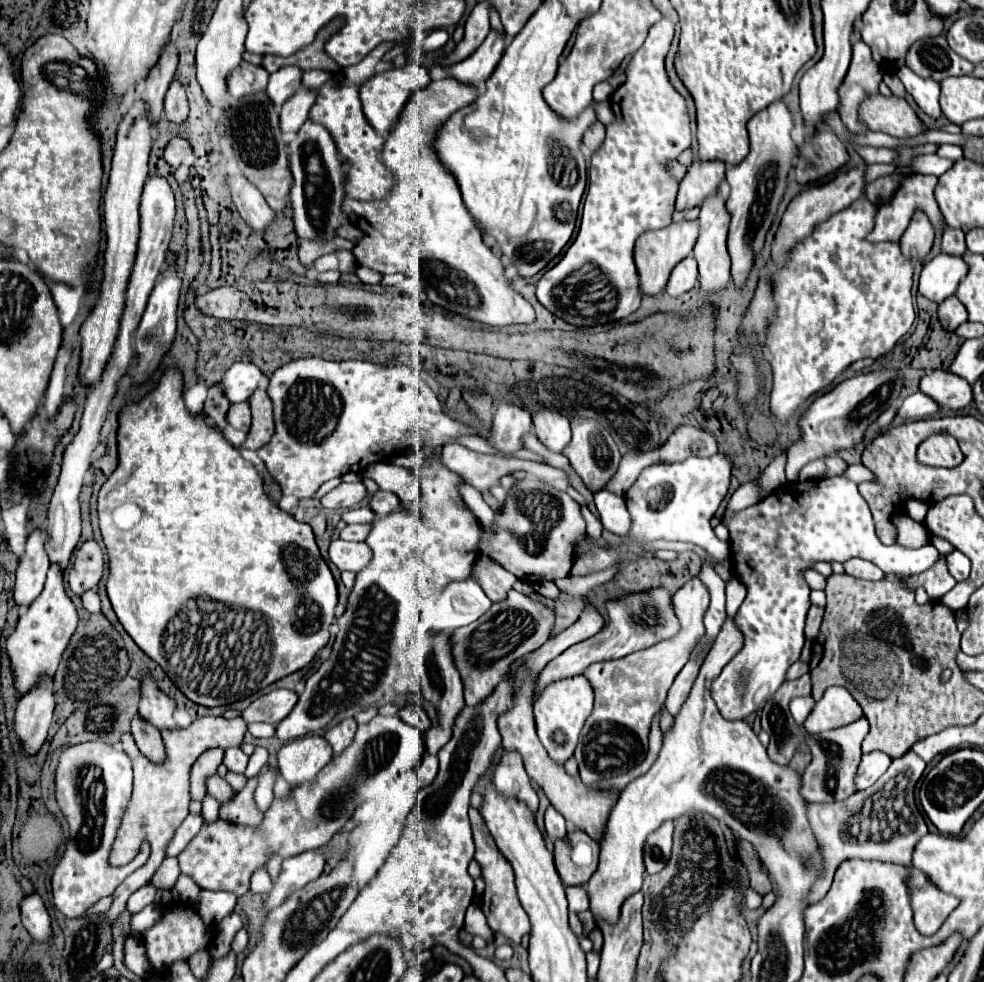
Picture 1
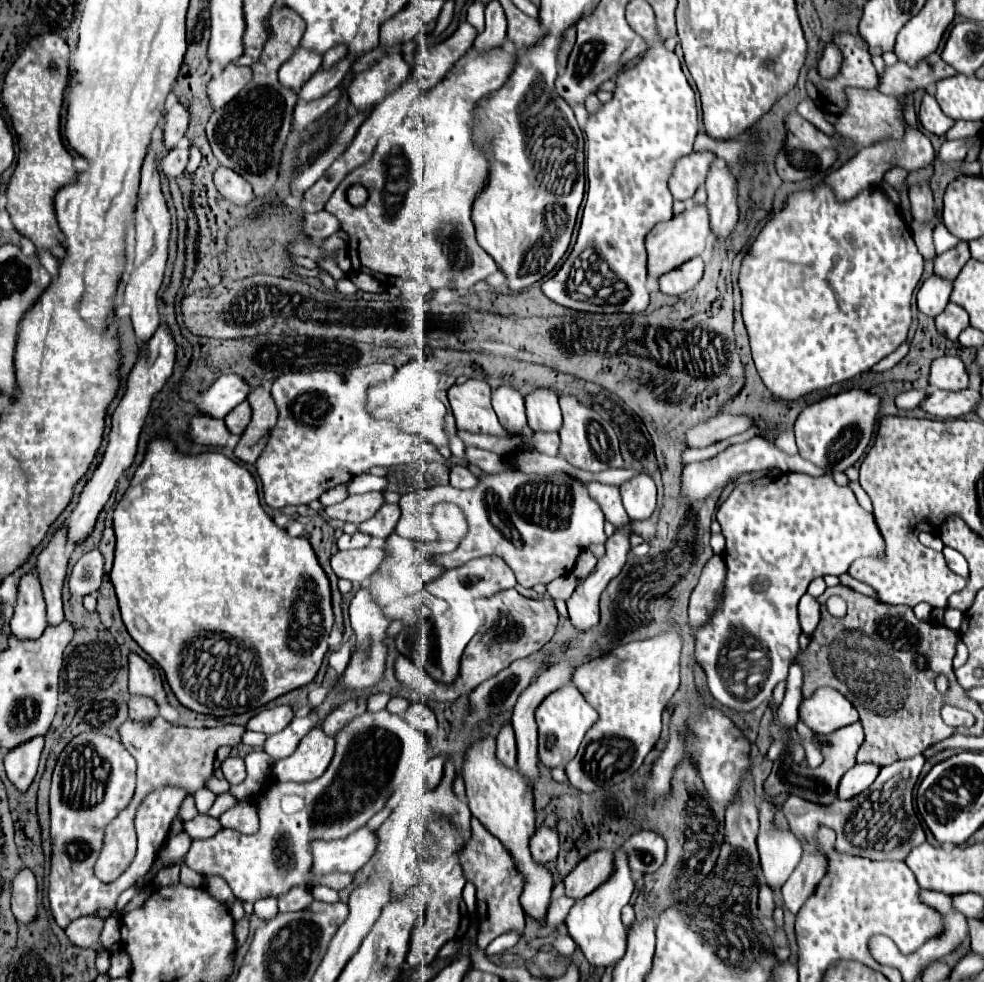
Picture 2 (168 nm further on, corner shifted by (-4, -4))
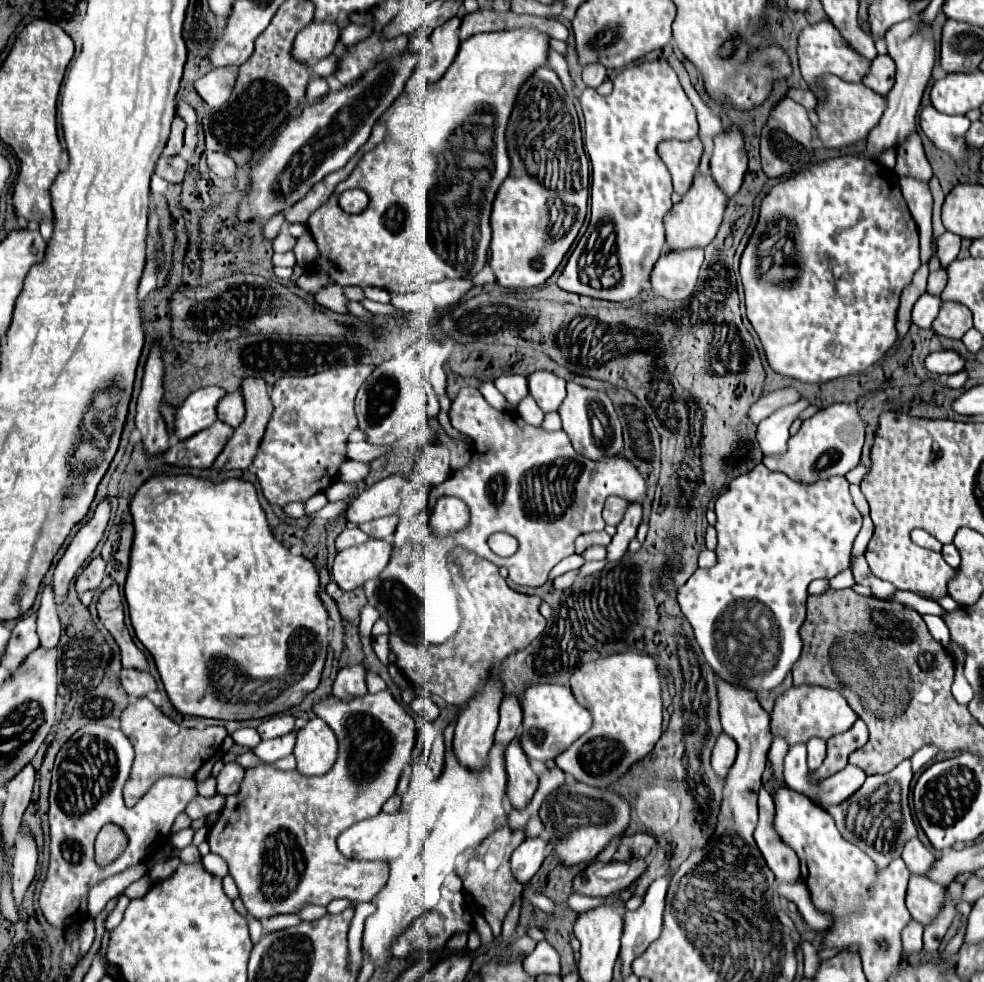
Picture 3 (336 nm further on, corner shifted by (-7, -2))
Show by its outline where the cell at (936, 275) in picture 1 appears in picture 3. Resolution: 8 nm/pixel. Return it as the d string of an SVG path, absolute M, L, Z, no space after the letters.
M925 293L919 297L919 301L915 303L913 307L913 323L927 329L931 327L931 323L935 321L939 309L941 309L941 297L937 295L931 295L931 293Z

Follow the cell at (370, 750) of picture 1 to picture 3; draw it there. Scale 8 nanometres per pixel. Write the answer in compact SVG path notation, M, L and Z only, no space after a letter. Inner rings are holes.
M381 691L377 695L371 695L367 693L365 697L361 699L355 699L353 703L337 703L333 697L327 697L325 701L317 703L315 705L315 713L317 717L321 717L331 729L333 733L337 735L337 741L339 741L339 751L337 751L337 761L333 765L333 769L321 777L305 777L301 775L299 771L281 771L281 769L275 769L275 767L269 767L269 765L257 765L253 769L247 769L245 773L245 779L241 783L241 789L235 793L235 795L229 795L227 797L227 803L225 803L225 809L221 811L219 819L211 825L209 829L209 835L207 835L207 843L211 845L211 853L223 857L229 865L229 875L235 879L237 883L237 889L239 889L239 895L241 895L241 901L245 903L249 915L257 917L257 919L263 919L265 915L277 915L277 913L295 913L301 905L305 903L317 903L317 905L327 905L329 901L333 899L339 899L339 897L345 897L353 903L359 903L359 901L371 901L379 891L381 887L385 885L387 877L389 877L389 865L385 861L371 861L371 863L361 863L361 861L353 861L353 859L343 859L343 855L337 851L337 845L335 845L335 839L341 831L345 831L349 825L357 823L357 821L363 821L367 817L375 817L383 803L395 793L397 789L397 781L399 781L399 775L403 771L403 767L413 759L413 747L415 747L415 737L417 737L417 731L415 731L415 723L413 723L413 717L395 701L395 697L391 695L391 691ZM307 823L311 823L319 835L317 835L317 841L315 845L311 843L311 839L307 837Z

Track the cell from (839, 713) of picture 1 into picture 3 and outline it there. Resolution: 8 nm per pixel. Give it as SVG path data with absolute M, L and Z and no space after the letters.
M803 685L803 687L791 687L777 699L771 717L771 729L773 735L781 735L789 745L795 745L795 743L807 743L811 737L829 739L833 735L847 731L855 721L857 713L849 707L847 699L839 691L815 685Z

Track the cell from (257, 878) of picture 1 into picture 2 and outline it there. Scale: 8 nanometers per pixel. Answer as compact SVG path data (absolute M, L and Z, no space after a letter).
M274 897L256 901L254 903L254 915L262 921L270 921L270 917L278 915L278 901L274 901Z

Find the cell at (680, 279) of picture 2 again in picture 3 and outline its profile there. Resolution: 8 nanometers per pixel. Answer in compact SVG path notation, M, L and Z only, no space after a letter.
M703 249L671 251L663 255L651 273L651 287L665 299L685 299L697 285L703 265Z

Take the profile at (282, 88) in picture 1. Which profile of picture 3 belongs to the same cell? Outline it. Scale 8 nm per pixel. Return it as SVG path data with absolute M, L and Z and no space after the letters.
M311 23L295 37L291 51L293 59L307 67L313 67L317 61L333 53L339 41L339 33L341 31L337 31L337 27L329 27L329 23Z

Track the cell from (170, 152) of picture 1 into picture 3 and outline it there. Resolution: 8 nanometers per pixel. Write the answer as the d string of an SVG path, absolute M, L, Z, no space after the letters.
M173 155L173 157L161 157L157 163L157 175L171 183L181 183L187 171L187 161L183 155Z

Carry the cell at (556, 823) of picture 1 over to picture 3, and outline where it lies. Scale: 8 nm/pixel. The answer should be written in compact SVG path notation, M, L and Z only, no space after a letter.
M541 837L525 839L511 857L511 867L513 867L513 873L517 875L517 881L521 881L525 885L541 867L541 863L545 861L545 855L547 855L545 839L541 839Z

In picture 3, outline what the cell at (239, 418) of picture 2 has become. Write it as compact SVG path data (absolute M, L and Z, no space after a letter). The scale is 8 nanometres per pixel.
M229 393L225 395L225 399L221 399L221 403L217 405L217 415L223 423L231 425L231 427L239 427L245 419L245 403L243 403L243 395L241 393Z

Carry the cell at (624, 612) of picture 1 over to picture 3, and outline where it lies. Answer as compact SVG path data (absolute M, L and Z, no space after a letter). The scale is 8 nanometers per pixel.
M515 737L505 749L505 767L507 767L507 795L515 809L525 807L539 785L539 775L531 769L529 759Z

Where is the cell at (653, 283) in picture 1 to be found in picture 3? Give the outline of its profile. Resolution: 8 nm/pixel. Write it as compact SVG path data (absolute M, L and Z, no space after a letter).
M697 173L691 189L683 195L681 203L673 205L671 211L665 215L665 233L667 233L665 251L707 247L719 231L725 205L727 205L727 199L725 199L725 195L721 195L721 189L713 183L713 179L711 177L701 177Z

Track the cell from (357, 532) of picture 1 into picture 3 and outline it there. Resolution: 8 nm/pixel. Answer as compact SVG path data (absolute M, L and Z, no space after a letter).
M345 527L339 537L335 539L335 547L337 551L345 551L349 547L357 547L357 545L363 545L369 537L359 529L359 527Z

